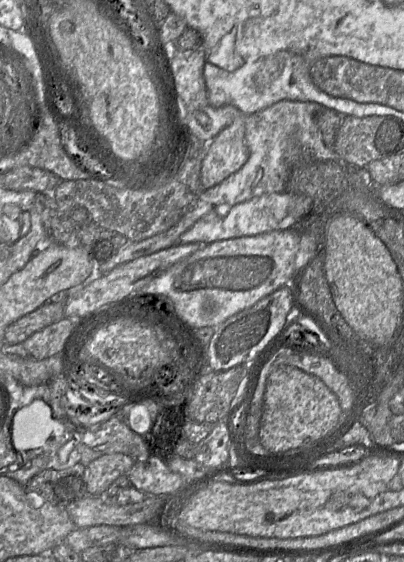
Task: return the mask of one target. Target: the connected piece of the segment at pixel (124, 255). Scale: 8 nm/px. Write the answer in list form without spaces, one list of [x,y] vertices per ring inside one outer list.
[[[281,100],[257,113],[245,116],[245,141],[250,151],[246,163],[221,183],[203,190],[195,206],[176,225],[144,240],[128,240],[116,254],[96,268],[95,274],[106,274],[121,264],[177,244],[180,236],[209,212],[226,215],[238,203],[267,193],[285,192],[290,167],[299,157],[312,157],[318,161],[340,161],[339,155],[324,144],[317,125],[316,117],[323,108],[315,102]]]

